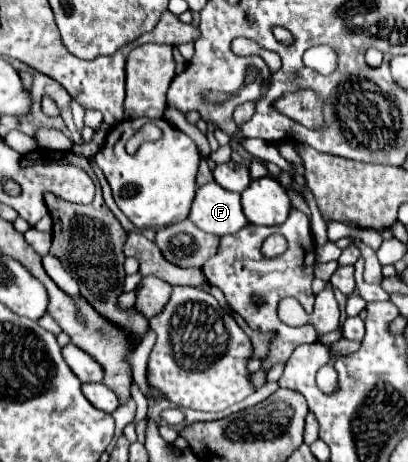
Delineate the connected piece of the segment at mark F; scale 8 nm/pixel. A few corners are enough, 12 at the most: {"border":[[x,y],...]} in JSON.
{"border":[[209,182],[197,190],[189,218],[215,236],[249,224],[241,196]]}

